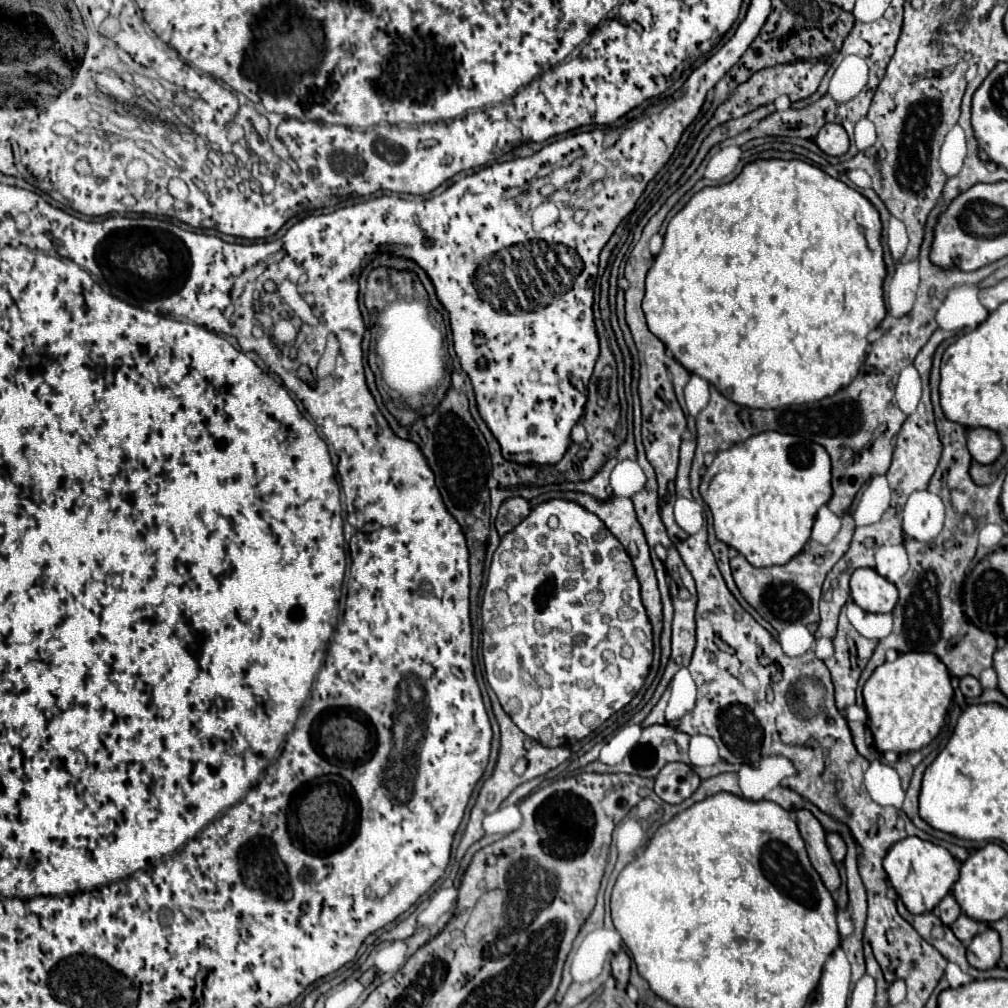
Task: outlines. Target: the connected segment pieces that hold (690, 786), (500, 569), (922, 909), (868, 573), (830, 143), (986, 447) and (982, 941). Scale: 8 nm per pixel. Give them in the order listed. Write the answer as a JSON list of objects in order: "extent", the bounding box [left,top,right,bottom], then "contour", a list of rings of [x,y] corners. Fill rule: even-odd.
[{"extent":[655,763,699,803],"contour":[[[667,763],[655,777],[655,793],[665,803],[681,803],[699,787],[699,775],[685,763]]]},{"extent":[481,499,653,747],"contour":[[[551,499],[545,503],[539,503],[531,513],[509,533],[501,537],[501,543],[497,551],[493,553],[487,587],[483,593],[481,603],[481,619],[483,619],[483,661],[487,669],[487,681],[495,695],[499,697],[499,703],[507,711],[507,715],[513,719],[513,723],[529,737],[539,741],[545,747],[561,747],[561,745],[573,745],[587,737],[591,731],[595,731],[605,719],[609,719],[615,711],[623,709],[643,687],[645,677],[649,675],[649,667],[653,661],[653,635],[651,625],[645,613],[645,607],[641,603],[639,595],[639,581],[635,577],[635,569],[631,563],[631,557],[623,549],[623,545],[611,535],[611,531],[605,527],[605,523],[581,507],[575,501],[565,499]],[[551,515],[559,517],[559,525],[551,529],[547,525],[547,519]]]},{"extent":[883,837,959,913],"contour":[[[919,837],[901,839],[893,845],[883,861],[889,881],[909,913],[927,913],[951,891],[953,883],[959,879],[959,861],[941,845],[921,841]]]},{"extent":[851,569,899,613],"contour":[[[855,569],[851,575],[851,599],[869,613],[891,613],[899,593],[897,587],[875,569]]]},{"extent":[815,123,849,157],"contour":[[[825,123],[815,137],[815,143],[819,145],[821,151],[825,151],[827,155],[835,155],[835,157],[845,155],[849,151],[847,131],[837,123]]]},{"extent":[967,427,1003,465],"contour":[[[977,427],[967,435],[967,449],[977,463],[991,465],[1003,453],[1003,443],[995,431]]]},{"extent":[967,929,1001,969],"contour":[[[987,929],[985,933],[979,933],[973,937],[973,941],[967,947],[967,959],[969,965],[975,969],[993,969],[1001,957],[1001,943],[999,933],[993,929]]]}]

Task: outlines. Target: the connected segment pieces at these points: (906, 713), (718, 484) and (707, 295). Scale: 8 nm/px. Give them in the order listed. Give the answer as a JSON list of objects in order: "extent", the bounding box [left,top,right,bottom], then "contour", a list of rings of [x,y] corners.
[{"extent":[863,653,953,753],"contour":[[[903,653],[893,663],[885,661],[881,667],[873,671],[863,687],[865,709],[869,717],[869,731],[873,735],[873,743],[879,751],[895,751],[895,753],[909,753],[927,747],[941,731],[945,723],[947,707],[953,699],[951,675],[947,673],[945,665],[933,657],[933,653]]]},{"extent":[701,431,831,567],"contour":[[[765,431],[749,437],[749,441],[735,443],[715,455],[715,461],[705,469],[701,479],[701,497],[713,513],[713,527],[719,541],[737,549],[751,565],[769,567],[785,565],[795,557],[811,537],[815,513],[831,497],[831,461],[821,445],[801,439],[797,435],[783,435]]]},{"extent":[643,159,887,409],"contour":[[[757,159],[753,163],[747,163],[743,167],[743,171],[729,183],[723,183],[723,185],[713,185],[713,187],[703,187],[701,191],[697,191],[689,203],[669,221],[667,225],[667,231],[665,231],[665,237],[663,237],[663,249],[655,255],[655,261],[653,261],[653,267],[649,269],[647,273],[647,281],[645,281],[645,297],[643,297],[643,313],[645,313],[645,319],[647,319],[647,325],[649,325],[649,331],[659,339],[663,341],[663,345],[673,353],[673,357],[689,371],[689,373],[695,373],[703,379],[707,379],[711,385],[717,387],[717,391],[735,401],[737,405],[743,405],[743,407],[749,407],[751,409],[785,409],[787,405],[797,405],[797,403],[809,403],[809,401],[819,401],[821,397],[831,397],[833,393],[837,393],[837,389],[843,389],[845,385],[849,385],[849,381],[853,381],[853,377],[857,377],[859,373],[859,367],[861,363],[865,361],[865,353],[867,353],[867,347],[869,347],[869,341],[867,341],[867,335],[879,327],[879,323],[883,321],[883,317],[887,315],[885,311],[885,303],[883,303],[883,279],[887,275],[887,269],[885,269],[885,261],[883,261],[883,247],[881,247],[881,221],[879,221],[879,213],[877,209],[869,203],[869,199],[865,199],[859,191],[851,189],[849,185],[845,185],[843,181],[839,179],[833,179],[831,175],[827,175],[825,171],[821,171],[819,167],[811,165],[811,163],[805,163],[801,159],[791,159],[791,161],[783,161],[783,159]]]}]

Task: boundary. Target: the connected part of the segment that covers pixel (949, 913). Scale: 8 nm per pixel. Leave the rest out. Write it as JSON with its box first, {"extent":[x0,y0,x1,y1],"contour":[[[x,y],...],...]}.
{"extent":[937,895,961,925],"contour":[[[947,895],[947,897],[937,905],[937,909],[939,909],[939,919],[941,919],[945,925],[951,925],[951,923],[961,915],[961,909],[959,909],[957,901],[955,901],[951,895]]]}

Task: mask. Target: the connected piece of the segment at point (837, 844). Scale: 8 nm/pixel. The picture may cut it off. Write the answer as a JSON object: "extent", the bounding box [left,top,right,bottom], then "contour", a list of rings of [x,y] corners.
{"extent":[827,833,845,863],"contour":[[[827,833],[827,847],[829,847],[831,855],[833,855],[833,861],[841,863],[843,857],[845,857],[845,841],[841,839],[841,835]]]}

